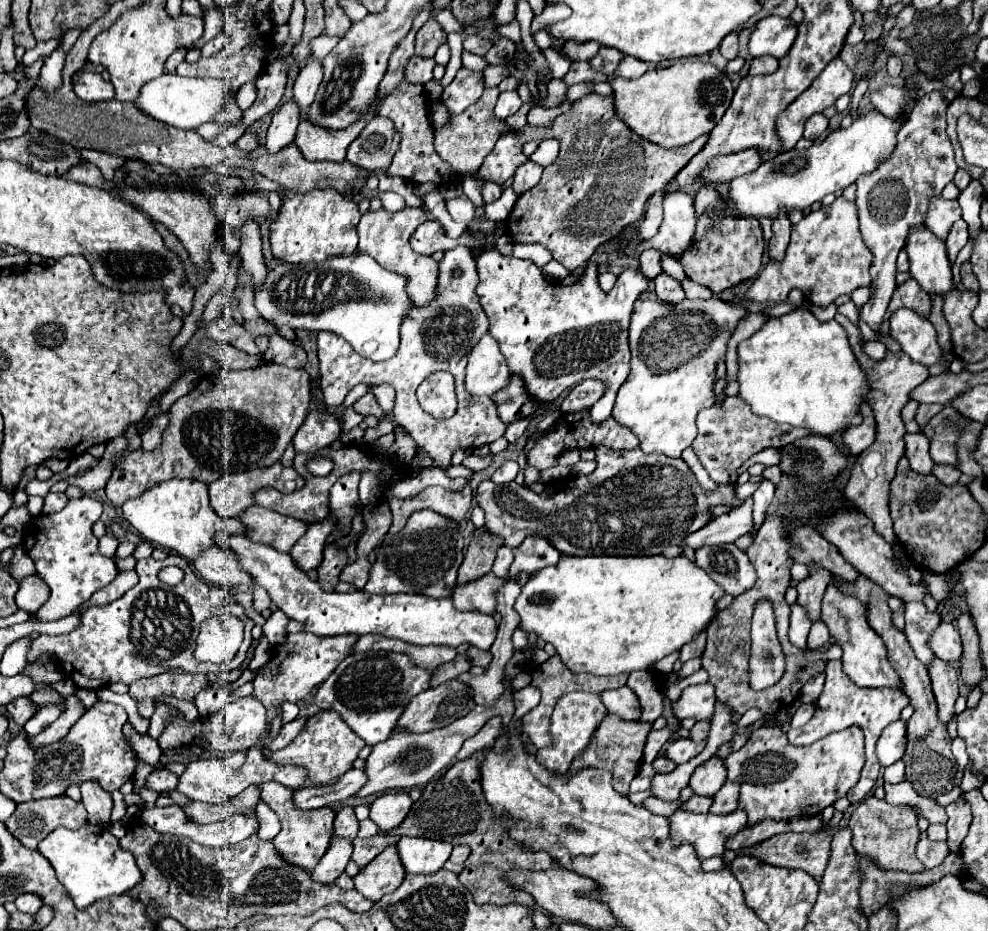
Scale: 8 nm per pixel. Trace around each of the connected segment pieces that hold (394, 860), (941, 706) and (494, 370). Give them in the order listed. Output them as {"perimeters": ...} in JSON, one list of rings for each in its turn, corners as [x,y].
{"perimeters":[[[[388,847],[366,867],[362,867],[352,881],[354,881],[354,889],[360,891],[366,899],[380,901],[384,895],[400,887],[404,875],[406,871],[400,863],[396,847]]],[[[932,657],[928,665],[928,673],[938,703],[938,717],[942,723],[948,723],[954,715],[954,701],[958,699],[958,673],[952,663],[944,663],[936,657]]],[[[484,335],[480,343],[474,345],[468,365],[466,365],[466,391],[470,395],[492,397],[496,391],[508,385],[512,373],[508,371],[506,359],[498,349],[494,337]]]]}

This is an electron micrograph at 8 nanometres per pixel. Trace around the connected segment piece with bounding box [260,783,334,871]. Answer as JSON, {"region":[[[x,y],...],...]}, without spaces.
{"region":[[[262,783],[260,789],[262,789],[262,801],[278,813],[280,823],[282,823],[282,831],[272,841],[276,845],[278,853],[288,863],[294,863],[298,867],[312,871],[316,867],[316,863],[322,859],[322,855],[326,853],[330,837],[334,833],[334,811],[332,811],[332,807],[320,807],[320,809],[304,811],[304,809],[300,809],[292,803],[294,791],[280,785],[280,783]]]}

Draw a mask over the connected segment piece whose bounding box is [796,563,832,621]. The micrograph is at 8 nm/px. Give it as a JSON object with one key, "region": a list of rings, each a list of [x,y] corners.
{"region":[[[816,563],[808,565],[808,579],[798,581],[796,591],[798,591],[798,603],[806,607],[808,615],[812,621],[816,621],[820,617],[820,601],[822,595],[830,583],[830,571],[824,571],[822,567],[816,567]]]}

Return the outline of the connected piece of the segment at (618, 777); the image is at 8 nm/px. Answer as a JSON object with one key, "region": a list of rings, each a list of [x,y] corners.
{"region":[[[608,715],[600,723],[600,727],[596,729],[596,735],[592,737],[588,749],[572,761],[570,775],[576,775],[578,771],[588,769],[588,767],[606,769],[606,771],[612,771],[612,787],[614,787],[614,791],[626,793],[628,787],[630,787],[630,781],[636,777],[636,773],[640,769],[644,743],[646,743],[646,737],[648,737],[650,731],[652,731],[652,723],[624,721],[624,719],[618,719],[616,715]]]}

